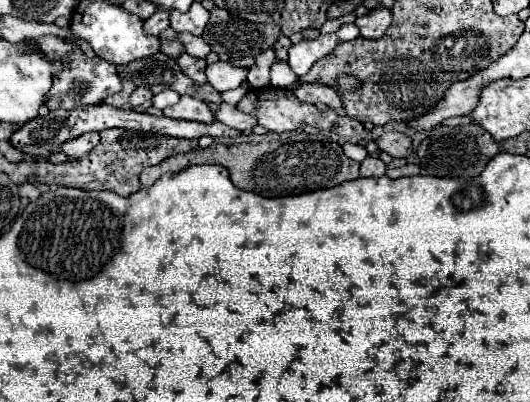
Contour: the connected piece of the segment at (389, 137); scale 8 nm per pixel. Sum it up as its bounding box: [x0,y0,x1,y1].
[376,131,412,157]

